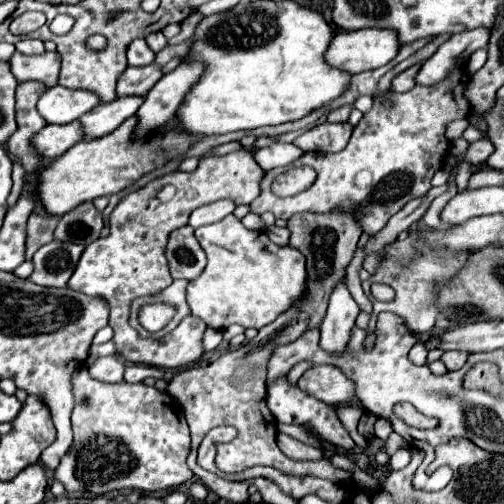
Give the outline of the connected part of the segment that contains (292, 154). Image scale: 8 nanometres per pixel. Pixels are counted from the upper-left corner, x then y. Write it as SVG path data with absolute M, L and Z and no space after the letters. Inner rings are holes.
M273 144L269 148L263 148L263 150L257 150L255 154L255 160L257 164L263 168L263 170L271 170L271 168L277 168L277 166L287 166L291 164L293 160L297 160L299 156L303 154L301 148L297 148L295 144Z

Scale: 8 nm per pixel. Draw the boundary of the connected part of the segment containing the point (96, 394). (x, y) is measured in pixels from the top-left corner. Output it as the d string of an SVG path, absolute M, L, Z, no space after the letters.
M81 366L71 376L75 408L71 414L73 444L63 456L55 478L67 492L91 492L95 496L113 490L161 492L187 482L193 472L187 466L189 426L177 400L145 384L105 384L89 376Z

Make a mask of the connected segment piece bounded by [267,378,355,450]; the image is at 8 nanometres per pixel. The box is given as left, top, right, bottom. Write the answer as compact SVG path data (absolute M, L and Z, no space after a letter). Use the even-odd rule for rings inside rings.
M287 378L279 380L279 384L275 384L275 388L269 388L269 392L267 392L267 406L269 406L269 410L271 410L271 414L275 416L277 422L305 426L321 442L327 442L327 444L331 444L335 448L343 448L343 450L353 450L355 448L355 442L351 440L351 436L343 428L341 420L337 418L335 406L329 406L329 404L323 404L321 400L315 400L313 396L305 394L303 390L299 390L297 386L289 386Z

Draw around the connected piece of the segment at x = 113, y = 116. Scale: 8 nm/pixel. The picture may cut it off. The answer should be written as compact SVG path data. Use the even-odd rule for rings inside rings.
M125 96L125 98L113 100L111 104L95 106L91 112L87 112L79 118L81 128L83 128L83 136L91 140L91 138L99 138L99 136L109 134L123 120L133 116L137 112L137 108L141 106L141 102L143 102L143 98Z

